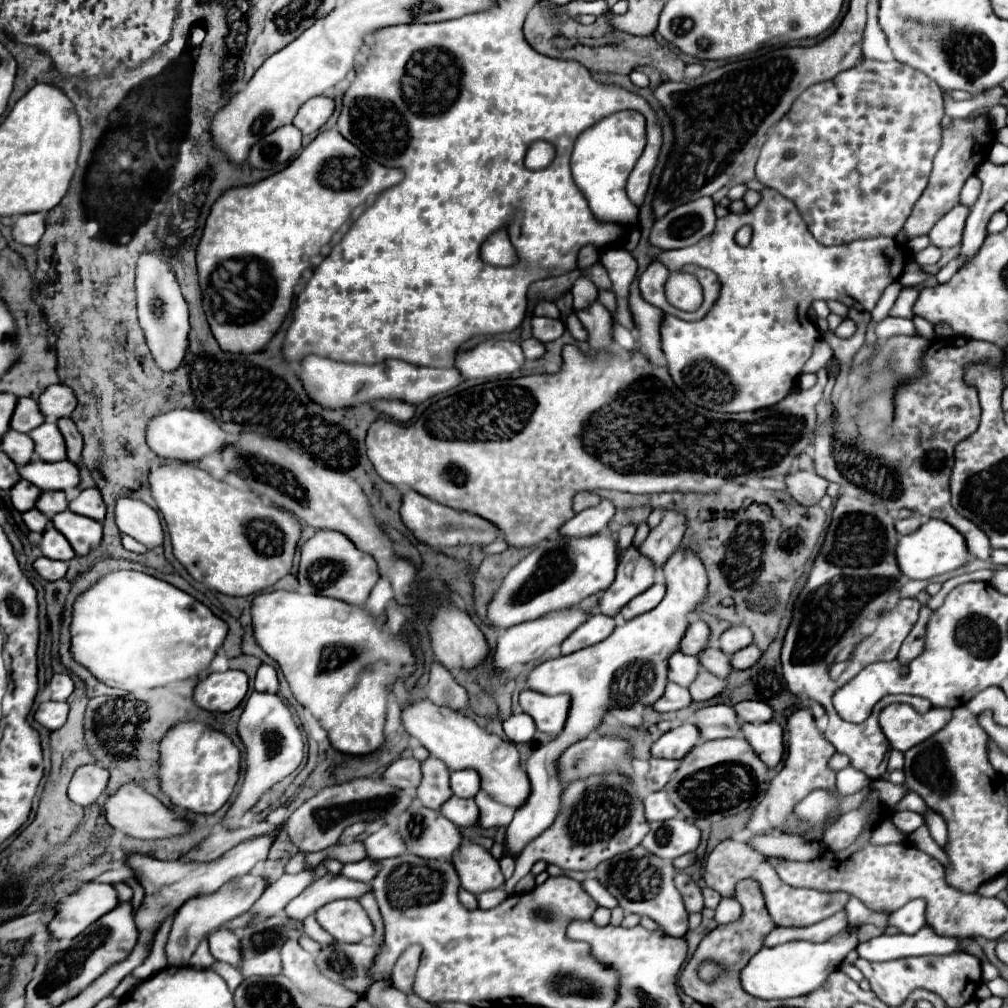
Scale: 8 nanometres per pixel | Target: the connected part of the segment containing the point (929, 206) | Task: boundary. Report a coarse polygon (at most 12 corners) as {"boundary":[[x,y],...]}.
{"boundary":[[987,115],[943,129],[929,185],[905,223],[927,235],[959,205],[993,145]]}

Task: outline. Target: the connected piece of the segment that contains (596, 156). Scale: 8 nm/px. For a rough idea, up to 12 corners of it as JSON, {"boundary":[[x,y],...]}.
{"boundary":[[614,113],[585,129],[573,181],[597,221],[631,225],[625,181],[645,119]]}

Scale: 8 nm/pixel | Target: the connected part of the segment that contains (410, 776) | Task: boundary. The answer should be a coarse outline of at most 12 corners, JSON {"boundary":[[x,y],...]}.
{"boundary":[[413,757],[391,763],[381,781],[397,789],[421,783],[421,763]]}

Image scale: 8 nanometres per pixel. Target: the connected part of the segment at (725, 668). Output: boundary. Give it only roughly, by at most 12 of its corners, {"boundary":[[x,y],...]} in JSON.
{"boundary":[[707,647],[699,661],[713,675],[725,679],[731,673],[729,655]]}

